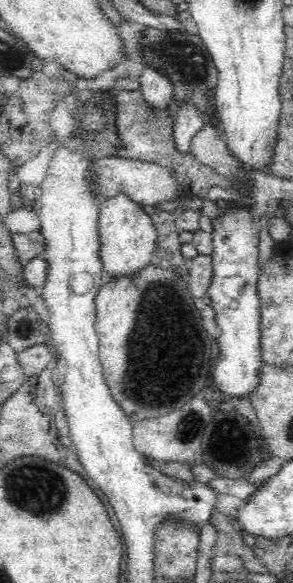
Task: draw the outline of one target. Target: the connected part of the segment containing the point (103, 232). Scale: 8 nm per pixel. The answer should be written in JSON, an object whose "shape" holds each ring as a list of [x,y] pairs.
{"shape":[[[125,194],[111,196],[99,202],[98,215],[99,257],[104,273],[112,277],[135,277],[146,268],[155,255],[156,229],[145,208],[140,207]]]}

